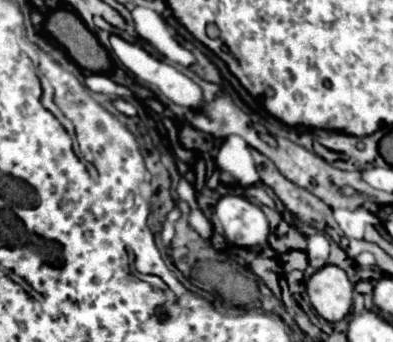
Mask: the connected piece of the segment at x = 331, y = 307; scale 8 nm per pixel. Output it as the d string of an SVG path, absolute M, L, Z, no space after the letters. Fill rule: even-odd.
M327 264L309 278L307 296L319 316L329 322L339 322L351 310L353 286L343 268Z

